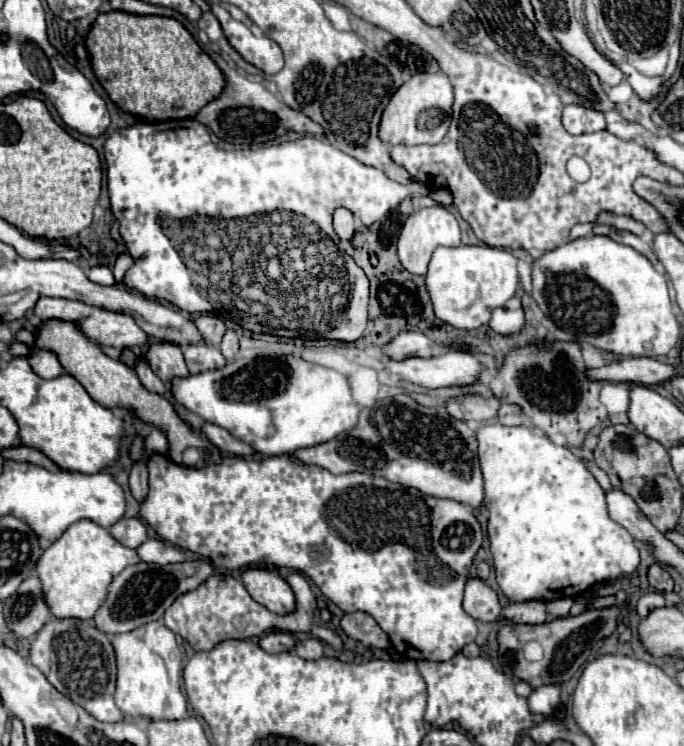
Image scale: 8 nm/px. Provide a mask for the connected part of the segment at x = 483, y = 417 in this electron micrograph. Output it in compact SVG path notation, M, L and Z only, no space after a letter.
M468 395L462 399L448 399L446 401L446 411L462 421L470 423L482 423L482 421L492 421L498 413L500 401L496 397L480 397L480 395Z

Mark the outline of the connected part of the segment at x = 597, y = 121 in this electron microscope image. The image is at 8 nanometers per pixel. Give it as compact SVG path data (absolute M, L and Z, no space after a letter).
M566 105L562 123L564 123L564 129L568 129L568 133L572 135L594 133L594 131L606 129L604 113L596 109L586 109L582 105Z

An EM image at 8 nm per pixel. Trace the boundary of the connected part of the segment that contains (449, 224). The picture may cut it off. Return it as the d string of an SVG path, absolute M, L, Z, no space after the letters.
M442 205L424 207L424 209L414 211L406 219L406 223L404 223L402 231L400 231L400 237L398 237L398 257L400 257L402 267L408 273L426 275L426 267L428 267L428 261L430 261L430 255L440 245L444 245L444 247L458 247L460 245L460 227L458 227L456 217Z

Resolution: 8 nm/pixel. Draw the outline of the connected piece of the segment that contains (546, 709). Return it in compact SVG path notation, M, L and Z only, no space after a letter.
M544 685L528 697L530 713L550 717L556 707L560 707L560 685Z

